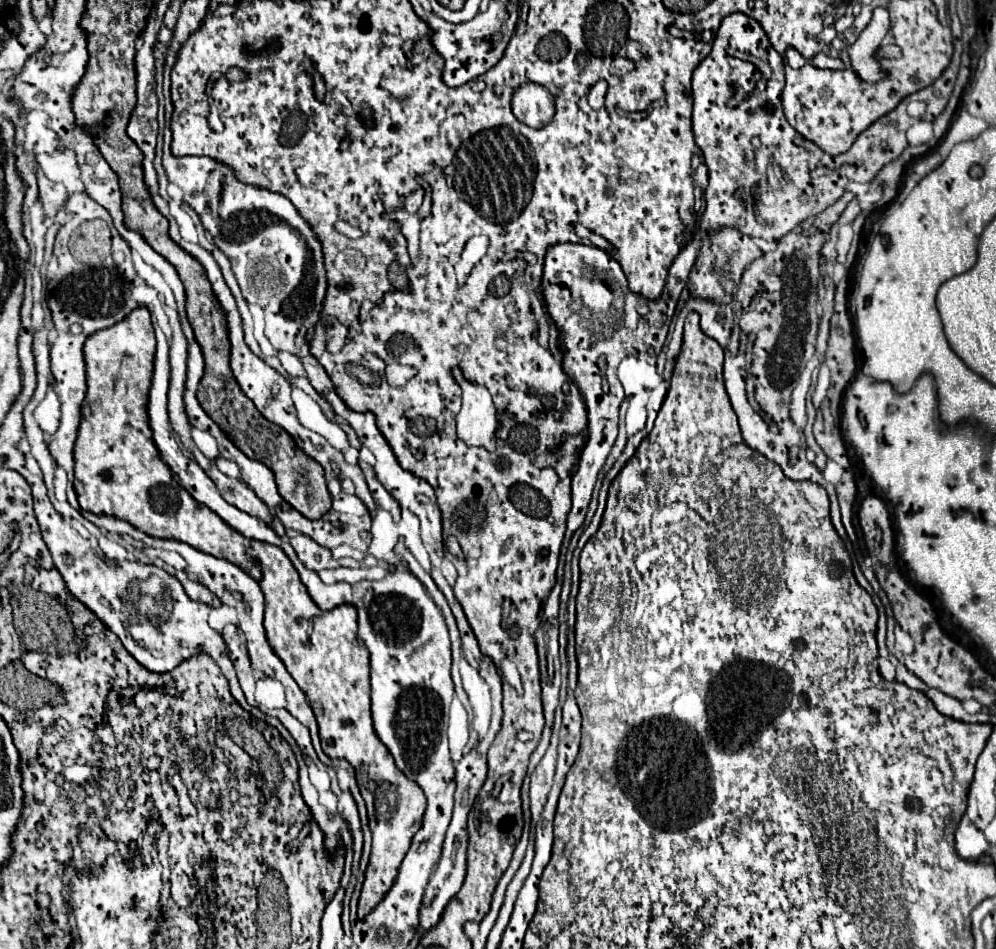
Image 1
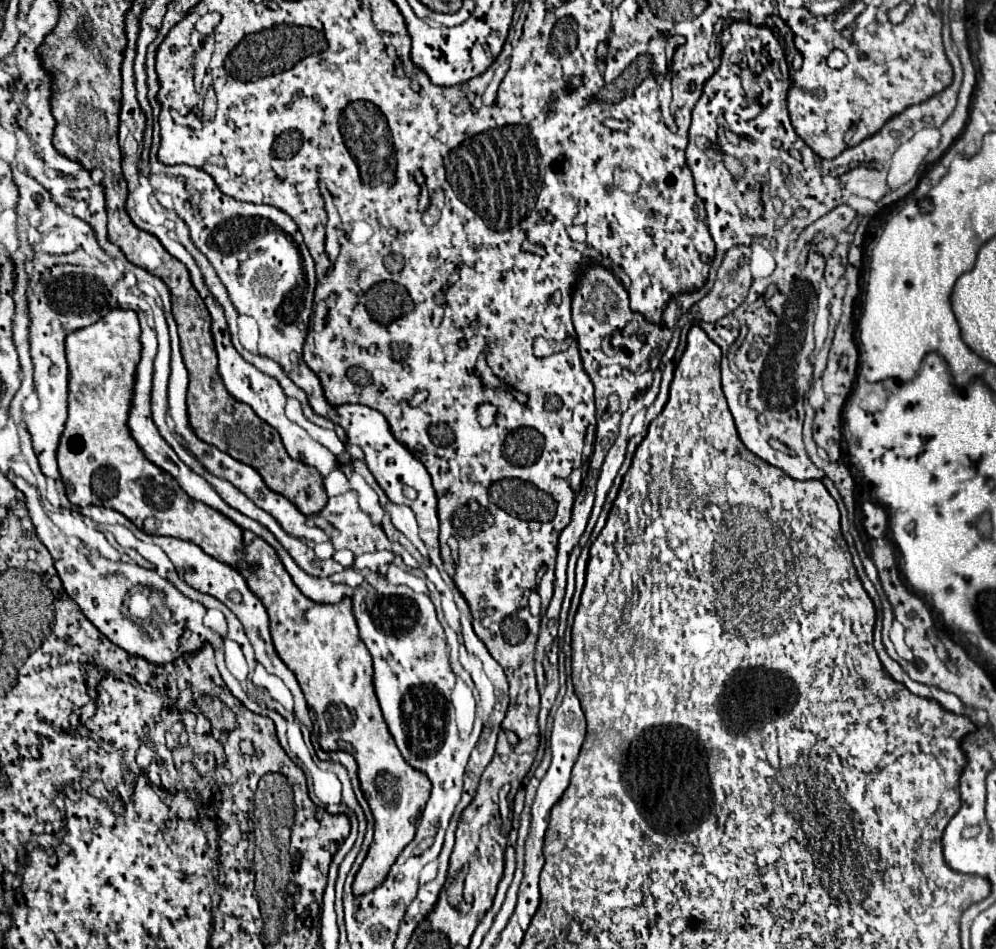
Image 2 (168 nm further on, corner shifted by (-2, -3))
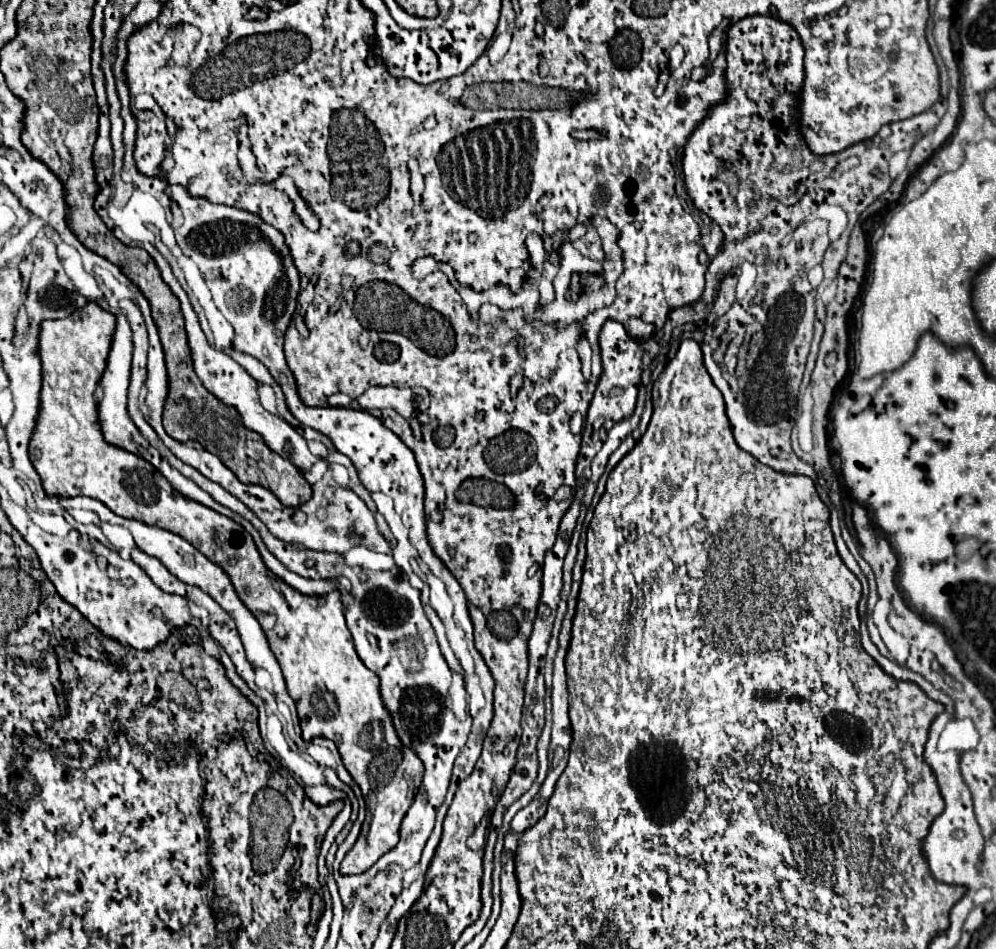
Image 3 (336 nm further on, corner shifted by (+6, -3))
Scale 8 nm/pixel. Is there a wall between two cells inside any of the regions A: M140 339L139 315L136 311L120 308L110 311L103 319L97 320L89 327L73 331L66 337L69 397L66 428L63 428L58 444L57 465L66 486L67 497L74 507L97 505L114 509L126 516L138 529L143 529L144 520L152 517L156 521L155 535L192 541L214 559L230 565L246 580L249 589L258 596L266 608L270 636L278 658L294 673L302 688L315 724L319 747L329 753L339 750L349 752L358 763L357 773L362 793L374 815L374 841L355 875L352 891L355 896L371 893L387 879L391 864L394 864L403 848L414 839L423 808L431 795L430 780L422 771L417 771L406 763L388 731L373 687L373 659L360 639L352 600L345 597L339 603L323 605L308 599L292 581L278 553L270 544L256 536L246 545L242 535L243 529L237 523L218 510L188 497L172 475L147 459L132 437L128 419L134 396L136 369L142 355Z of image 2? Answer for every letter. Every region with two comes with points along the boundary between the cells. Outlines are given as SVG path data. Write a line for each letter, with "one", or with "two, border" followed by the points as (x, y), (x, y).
A: one

